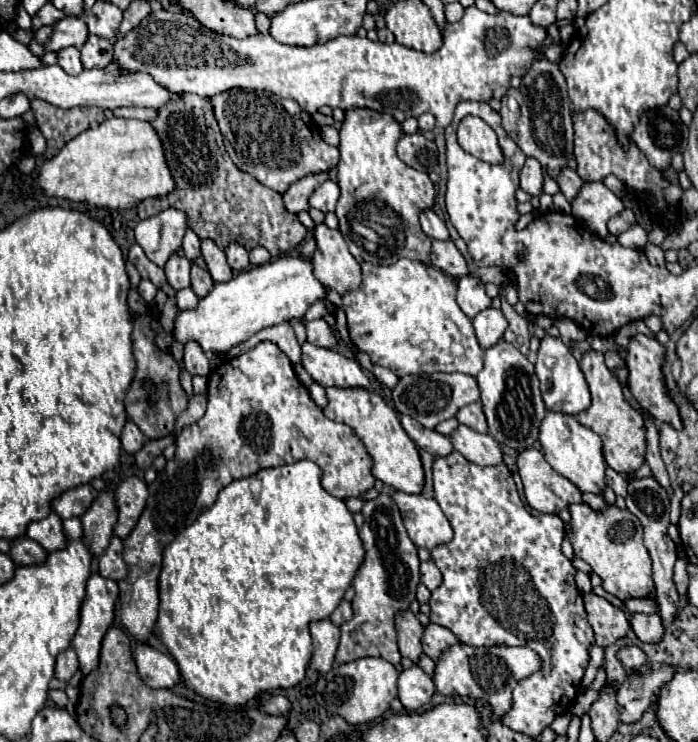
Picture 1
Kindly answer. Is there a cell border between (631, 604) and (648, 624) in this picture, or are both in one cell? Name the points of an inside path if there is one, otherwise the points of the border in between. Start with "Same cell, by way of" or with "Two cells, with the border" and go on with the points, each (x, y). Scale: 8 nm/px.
Two cells, with the border (630, 615), (634, 613), (650, 614), (653, 612), (658, 612)

